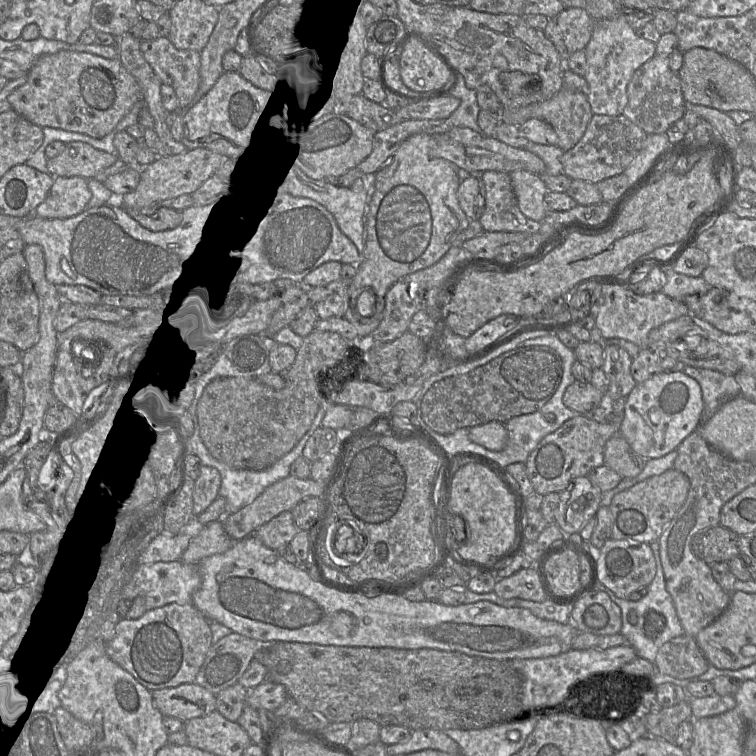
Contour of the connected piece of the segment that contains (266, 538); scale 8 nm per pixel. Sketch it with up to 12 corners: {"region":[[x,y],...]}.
{"region":[[284,511],[252,535],[266,547],[287,549],[299,531]]}

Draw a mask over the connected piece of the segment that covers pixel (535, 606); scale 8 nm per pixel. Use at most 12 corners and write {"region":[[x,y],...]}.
{"region":[[464,589],[465,604],[490,601],[503,607],[522,607],[540,618],[570,623],[572,605],[549,600],[504,599],[494,592]]}

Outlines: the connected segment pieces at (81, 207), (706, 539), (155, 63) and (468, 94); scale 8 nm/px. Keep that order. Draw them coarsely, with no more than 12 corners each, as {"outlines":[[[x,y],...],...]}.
{"outlines":[[[54,177],[33,216],[66,219],[87,209],[87,179]],[[721,525],[698,532],[693,553],[707,564],[739,557],[740,535]],[[167,38],[140,42],[140,51],[179,108],[200,84],[200,52]],[[460,73],[449,95],[461,101],[450,116],[454,127],[482,133],[477,92]]]}

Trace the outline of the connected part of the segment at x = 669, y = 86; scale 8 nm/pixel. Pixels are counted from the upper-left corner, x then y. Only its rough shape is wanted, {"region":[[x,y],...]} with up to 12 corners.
{"region":[[654,55],[632,75],[623,115],[663,134],[685,112],[678,73]]}

